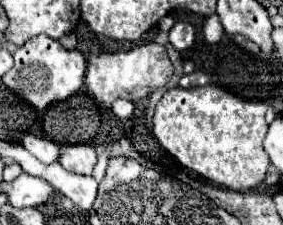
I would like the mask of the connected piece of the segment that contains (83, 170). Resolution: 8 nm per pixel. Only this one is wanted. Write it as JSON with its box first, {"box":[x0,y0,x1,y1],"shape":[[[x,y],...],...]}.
{"box":[58,145,96,175],"shape":[[[60,145],[58,163],[72,173],[92,175],[96,165],[96,151],[92,145]]]}

